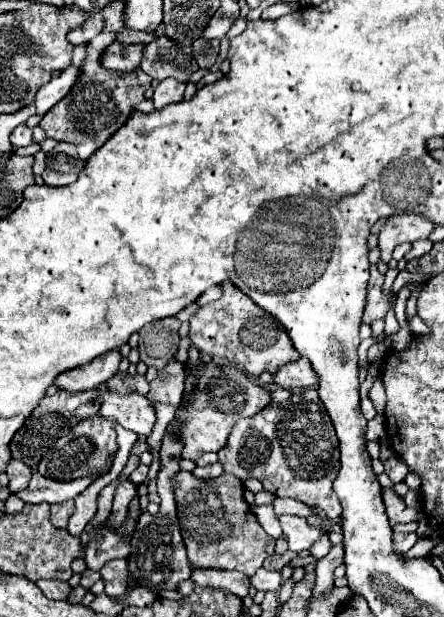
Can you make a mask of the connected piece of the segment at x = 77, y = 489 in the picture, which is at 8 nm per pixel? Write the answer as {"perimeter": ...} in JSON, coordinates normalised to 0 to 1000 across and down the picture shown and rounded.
{"perimeter":[[[81,765],[81,768],[72,768],[63,791],[45,794],[36,804],[45,804],[63,817],[95,817],[95,814],[140,817],[158,807],[171,807],[180,797],[189,797],[216,775],[221,775],[221,768],[171,775],[162,781],[126,781],[117,775],[95,775]]]}

